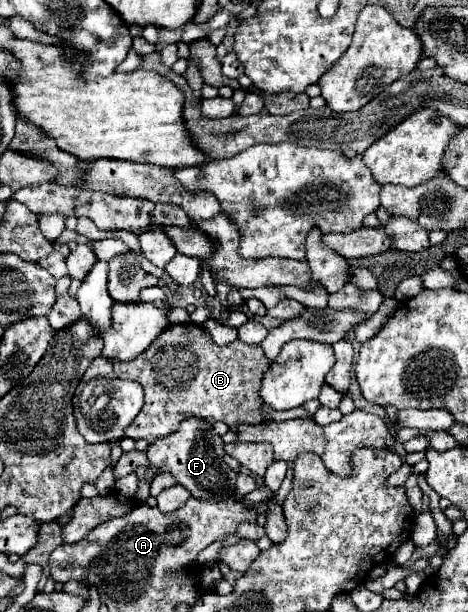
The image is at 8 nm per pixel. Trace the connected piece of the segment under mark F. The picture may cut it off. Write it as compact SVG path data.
M188 416L180 422L180 428L164 438L154 440L146 450L148 466L136 470L138 478L146 478L146 470L154 468L156 474L172 474L176 484L188 488L194 498L208 502L236 500L236 472L224 462L224 442L214 432L212 424L198 416Z

